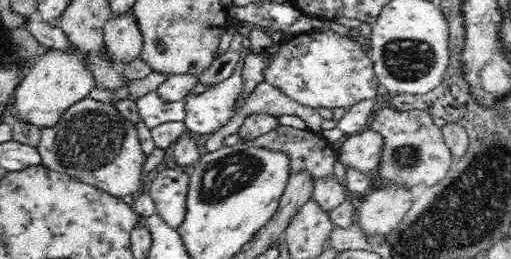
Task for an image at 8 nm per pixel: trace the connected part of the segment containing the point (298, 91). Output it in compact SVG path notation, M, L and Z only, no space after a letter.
M333 30L322 32L309 31L304 34L295 34L285 41L280 40L277 54L270 56L270 66L264 71L264 82L272 87L280 89L290 99L306 105L306 107L350 107L368 98L380 98L383 91L379 79L375 74L371 56L362 50L362 45L352 39L350 35L340 36Z

